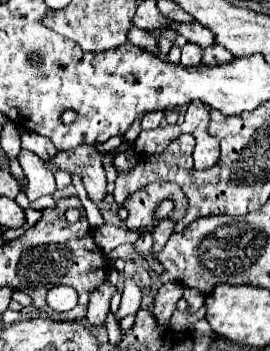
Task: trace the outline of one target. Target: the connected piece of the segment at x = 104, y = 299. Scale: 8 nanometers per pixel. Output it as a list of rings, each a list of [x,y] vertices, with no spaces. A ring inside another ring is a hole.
[[[104,282],[102,286],[98,286],[98,290],[94,290],[86,314],[90,326],[100,328],[106,324],[106,316],[110,314],[110,300],[114,294],[116,294],[116,286],[112,286],[110,282]]]

